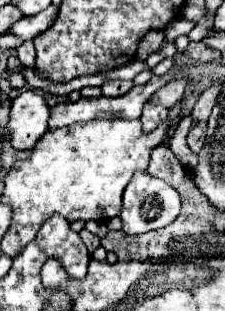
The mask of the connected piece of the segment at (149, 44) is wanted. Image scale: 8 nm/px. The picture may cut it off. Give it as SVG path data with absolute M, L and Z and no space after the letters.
M149 32L141 42L139 42L139 48L137 48L137 60L147 60L147 56L159 52L163 44L163 32Z

